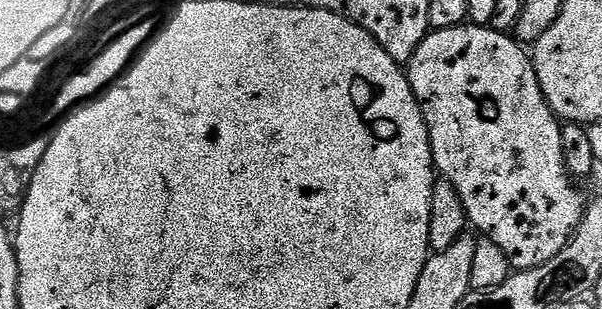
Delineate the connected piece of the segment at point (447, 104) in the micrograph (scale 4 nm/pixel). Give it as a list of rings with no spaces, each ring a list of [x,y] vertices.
[[[464,25],[462,27],[450,27],[440,31],[432,30],[427,34],[421,41],[419,48],[413,53],[410,63],[406,64],[405,67],[405,74],[411,86],[411,92],[415,94],[415,100],[419,103],[427,132],[431,138],[431,156],[435,162],[436,172],[442,178],[444,175],[445,178],[458,186],[456,188],[462,197],[468,224],[472,228],[476,227],[474,230],[480,236],[491,239],[493,245],[501,248],[501,253],[505,253],[505,257],[509,257],[511,266],[515,271],[528,271],[534,267],[540,267],[545,265],[545,261],[557,257],[557,253],[561,253],[561,249],[565,249],[565,245],[571,242],[572,235],[575,234],[575,230],[583,220],[585,210],[585,198],[583,199],[582,193],[571,184],[573,182],[572,176],[563,161],[563,150],[561,149],[563,127],[543,95],[541,85],[537,81],[532,56],[528,52],[526,55],[522,50],[524,48],[510,34],[496,31],[492,26]]]

